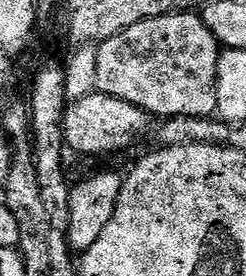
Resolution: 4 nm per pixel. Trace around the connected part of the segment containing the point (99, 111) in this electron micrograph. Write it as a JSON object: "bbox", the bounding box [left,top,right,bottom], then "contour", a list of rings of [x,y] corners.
{"bbox":[62,91,152,156],"contour":[[[92,91],[87,94],[84,98],[74,100],[73,102],[67,103],[66,113],[64,114],[64,122],[62,123],[62,129],[64,130],[64,138],[66,139],[66,147],[72,153],[79,152],[82,156],[114,156],[117,152],[126,152],[130,147],[133,146],[137,140],[142,140],[150,132],[150,123],[152,123],[152,117],[149,112],[140,110],[140,106],[132,106],[132,102],[124,102],[120,98],[112,98],[108,94],[104,94],[100,91]]]}

